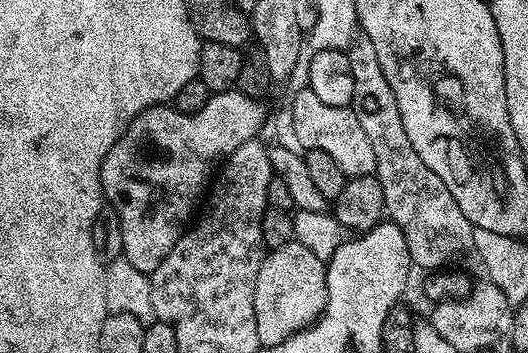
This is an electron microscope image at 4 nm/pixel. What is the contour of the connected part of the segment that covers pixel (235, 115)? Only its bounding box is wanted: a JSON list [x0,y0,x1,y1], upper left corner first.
[99,88,267,276]

